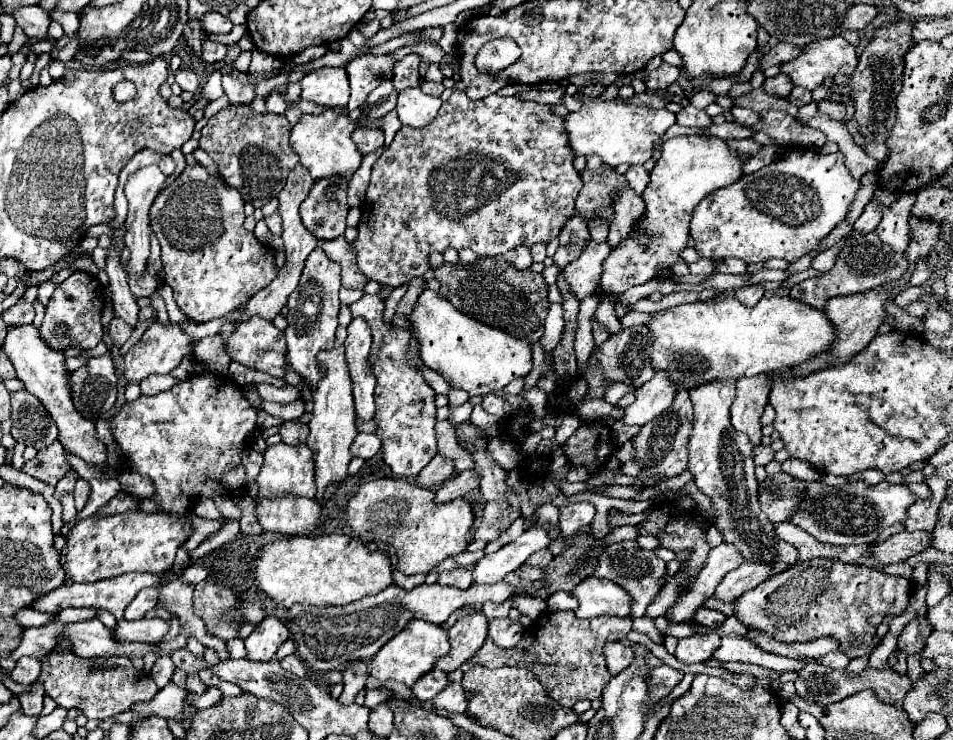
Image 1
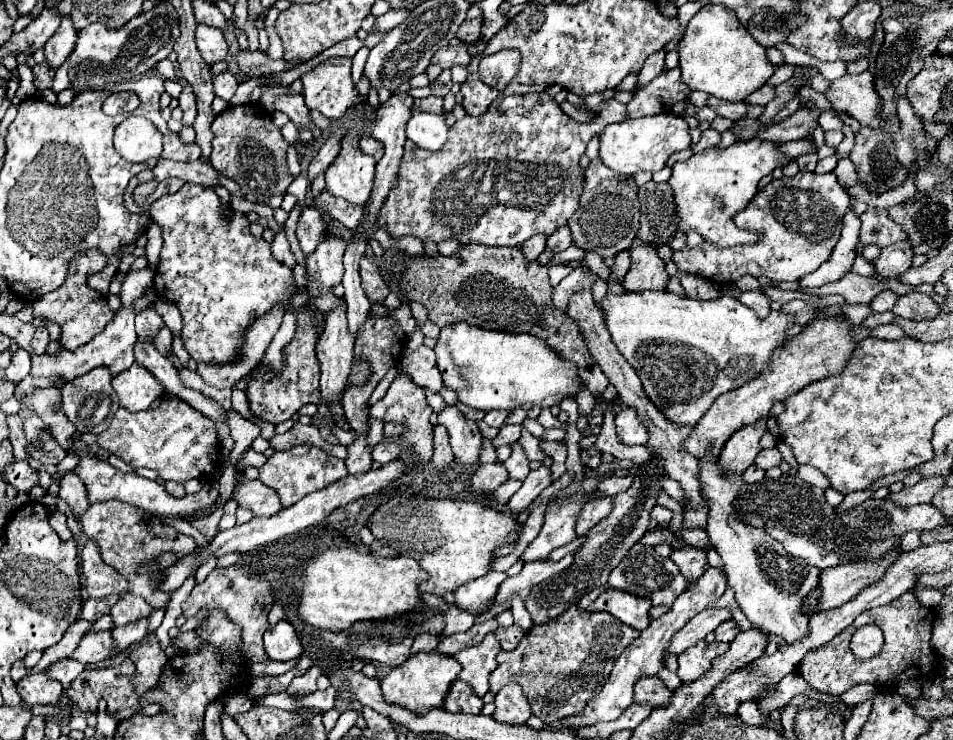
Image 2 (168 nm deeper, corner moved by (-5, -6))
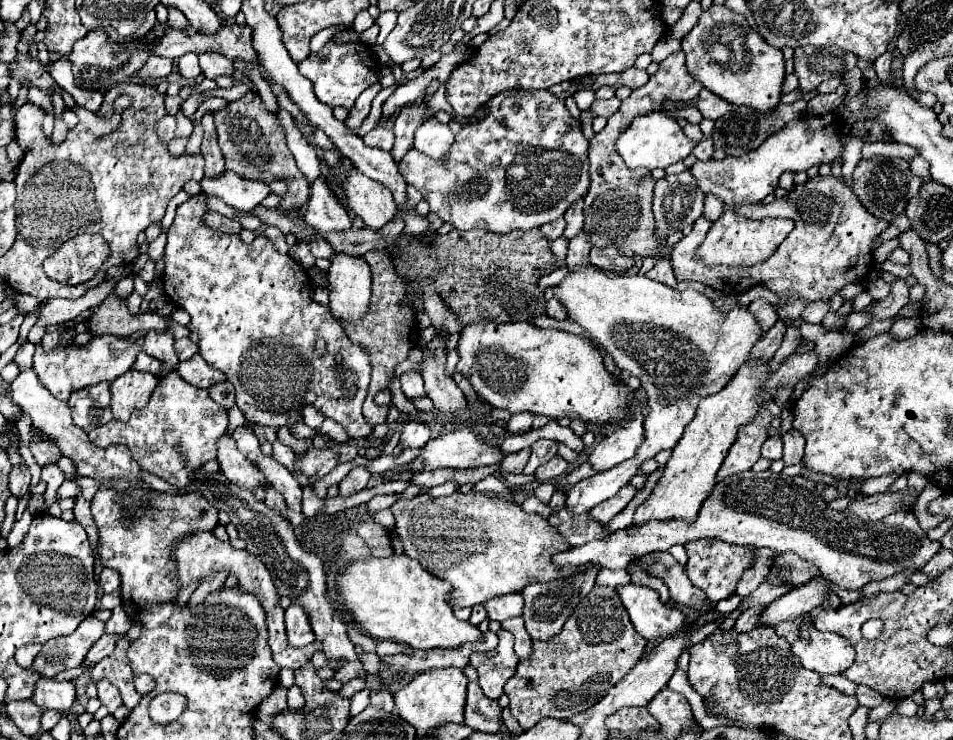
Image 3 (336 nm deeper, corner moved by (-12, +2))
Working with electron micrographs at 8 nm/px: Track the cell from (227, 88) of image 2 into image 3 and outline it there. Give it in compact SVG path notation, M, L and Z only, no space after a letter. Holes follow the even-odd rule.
M201 54L199 66L201 66L203 74L211 80L215 80L219 76L233 76L233 72L235 72L233 60L223 58L223 54Z

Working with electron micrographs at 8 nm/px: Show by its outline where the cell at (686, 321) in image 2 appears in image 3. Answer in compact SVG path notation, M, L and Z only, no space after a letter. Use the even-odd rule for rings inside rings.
M579 268L577 272L571 272L557 286L555 294L565 304L569 318L575 320L577 324L581 324L601 346L605 346L619 368L637 376L649 396L649 416L645 418L645 424L643 424L645 440L643 440L639 452L633 458L629 458L627 462L623 462L603 474L595 474L591 478L577 482L567 492L565 508L569 508L571 514L579 516L579 514L589 512L599 502L615 496L619 492L619 488L629 484L631 476L635 476L635 472L639 470L643 460L653 458L659 450L671 450L675 446L675 442L679 442L685 426L695 416L699 400L709 394L719 392L735 376L735 372L749 360L751 348L763 336L763 330L747 306L741 306L735 302L735 306L729 312L723 312L723 310L715 308L715 304L705 294L701 294L693 288L679 292L677 288L663 286L661 282L655 282L647 276L609 276L607 272L603 272L599 268L595 268L595 270Z

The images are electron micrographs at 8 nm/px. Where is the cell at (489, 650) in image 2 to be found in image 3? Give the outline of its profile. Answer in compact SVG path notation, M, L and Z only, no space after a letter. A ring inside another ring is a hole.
M499 630L499 646L495 656L487 656L485 652L475 652L471 654L469 664L477 670L479 674L479 684L481 690L487 698L497 700L503 694L505 682L515 674L519 658L515 658L513 652L513 638L509 630Z

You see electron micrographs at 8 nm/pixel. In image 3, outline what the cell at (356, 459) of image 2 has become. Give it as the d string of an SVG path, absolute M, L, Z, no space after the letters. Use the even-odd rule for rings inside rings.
M355 466L339 484L339 496L349 496L353 492L359 492L367 486L371 474L365 466Z

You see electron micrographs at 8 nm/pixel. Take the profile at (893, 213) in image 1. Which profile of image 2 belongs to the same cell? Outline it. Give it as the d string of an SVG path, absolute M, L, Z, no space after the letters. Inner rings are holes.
M898 242L896 246L882 248L878 260L874 262L876 274L886 278L898 278L910 268L912 262L912 248L910 242Z

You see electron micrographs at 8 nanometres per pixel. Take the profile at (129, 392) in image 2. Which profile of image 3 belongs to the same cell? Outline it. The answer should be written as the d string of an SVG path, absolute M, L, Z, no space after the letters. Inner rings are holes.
M129 370L111 382L111 410L115 418L129 420L135 408L143 408L149 402L159 378L151 372Z

